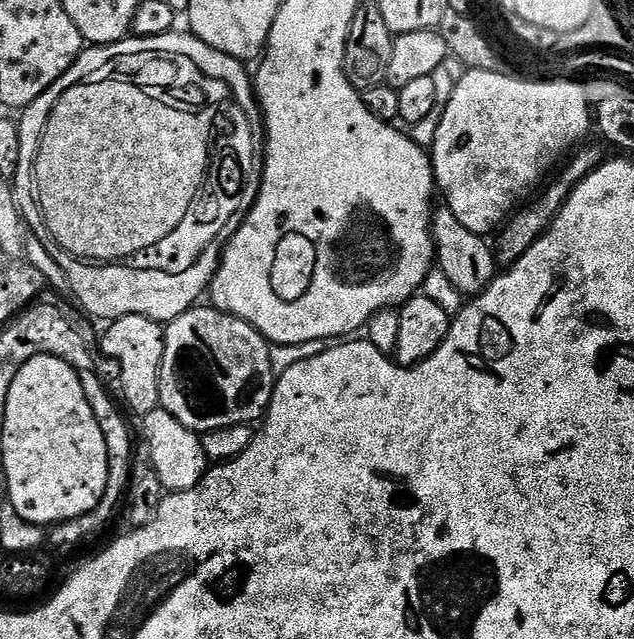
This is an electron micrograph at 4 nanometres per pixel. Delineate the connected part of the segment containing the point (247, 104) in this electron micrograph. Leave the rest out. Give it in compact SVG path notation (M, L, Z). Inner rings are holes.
M170 31L159 36L145 37L145 45L141 49L133 49L133 45L124 39L113 45L102 45L97 48L86 48L77 57L75 64L68 69L59 79L48 88L51 115L46 117L45 133L38 150L33 150L37 156L34 164L33 176L35 195L39 202L27 199L20 204L20 210L27 226L28 232L39 239L47 249L52 259L66 272L69 280L68 288L77 296L82 307L93 317L106 317L106 322L112 323L118 317L130 317L131 315L143 315L153 321L168 323L174 321L179 315L183 315L189 309L194 308L206 296L207 290L213 284L213 276L217 274L217 266L220 264L222 253L215 253L211 249L211 241L217 235L209 235L207 227L197 231L193 225L183 225L184 218L193 211L197 199L203 193L209 193L207 189L245 189L245 195L235 197L235 201L229 201L223 197L225 213L229 213L229 230L235 231L241 226L241 220L233 219L233 209L241 207L241 211L249 211L256 201L261 190L261 174L263 172L263 114L258 108L255 96L255 81L244 64L236 61L231 55L223 51L215 51L209 44L203 43L192 32L177 33ZM86 57L94 57L97 61L89 65L89 73L81 77L79 72L80 61Z

